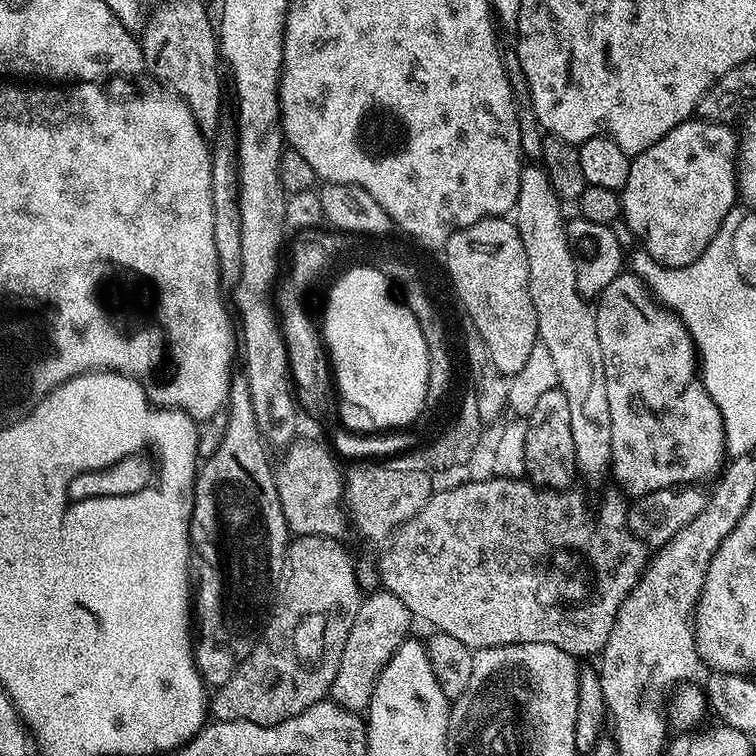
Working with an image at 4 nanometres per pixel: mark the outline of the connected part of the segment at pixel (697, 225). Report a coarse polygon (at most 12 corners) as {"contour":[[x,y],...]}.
{"contour":[[684,120],[632,160],[622,220],[690,266],[737,203],[737,133]]}

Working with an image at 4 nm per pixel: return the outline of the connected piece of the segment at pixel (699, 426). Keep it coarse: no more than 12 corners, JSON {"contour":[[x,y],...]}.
{"contour":[[631,270],[594,304],[610,476],[711,481],[724,419],[696,343]]}

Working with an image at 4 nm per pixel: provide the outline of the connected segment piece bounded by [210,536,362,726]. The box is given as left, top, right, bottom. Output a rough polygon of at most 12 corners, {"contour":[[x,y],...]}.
{"contour":[[296,536],[254,650],[211,697],[265,726],[331,693],[362,599],[339,539]]}

